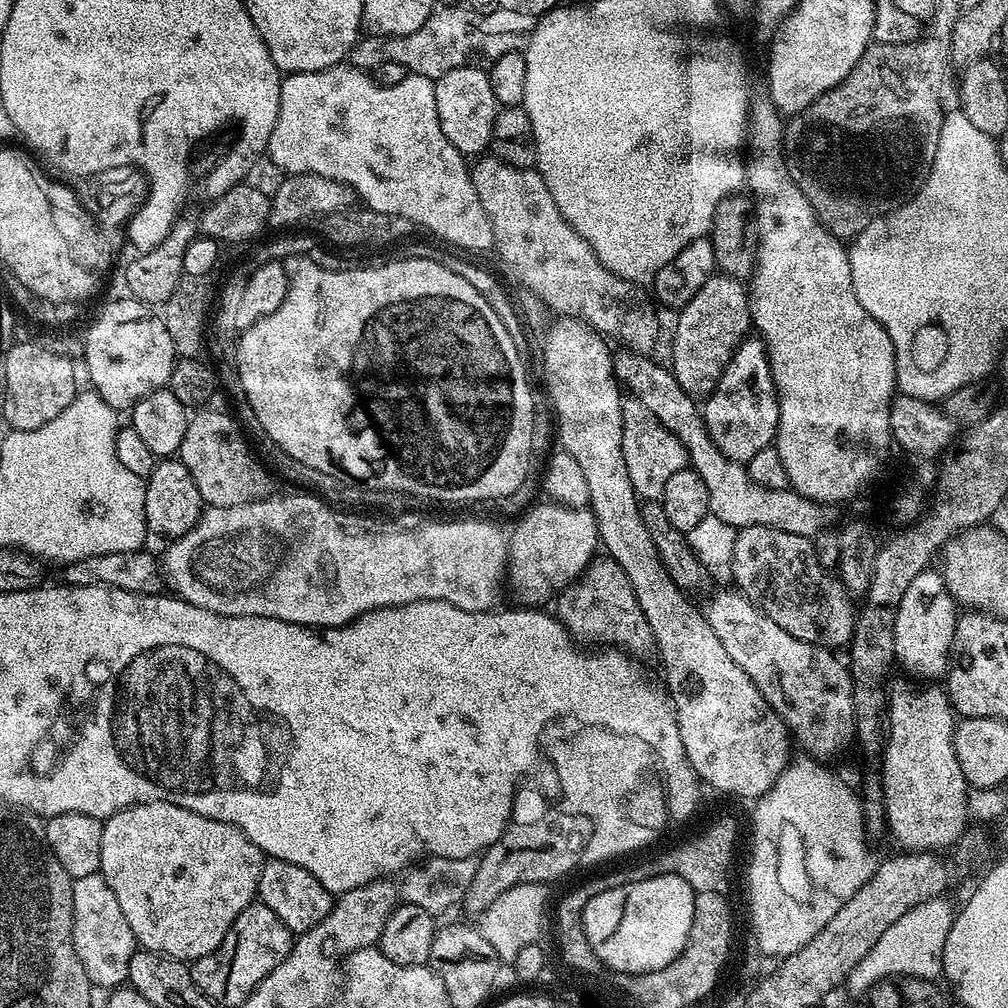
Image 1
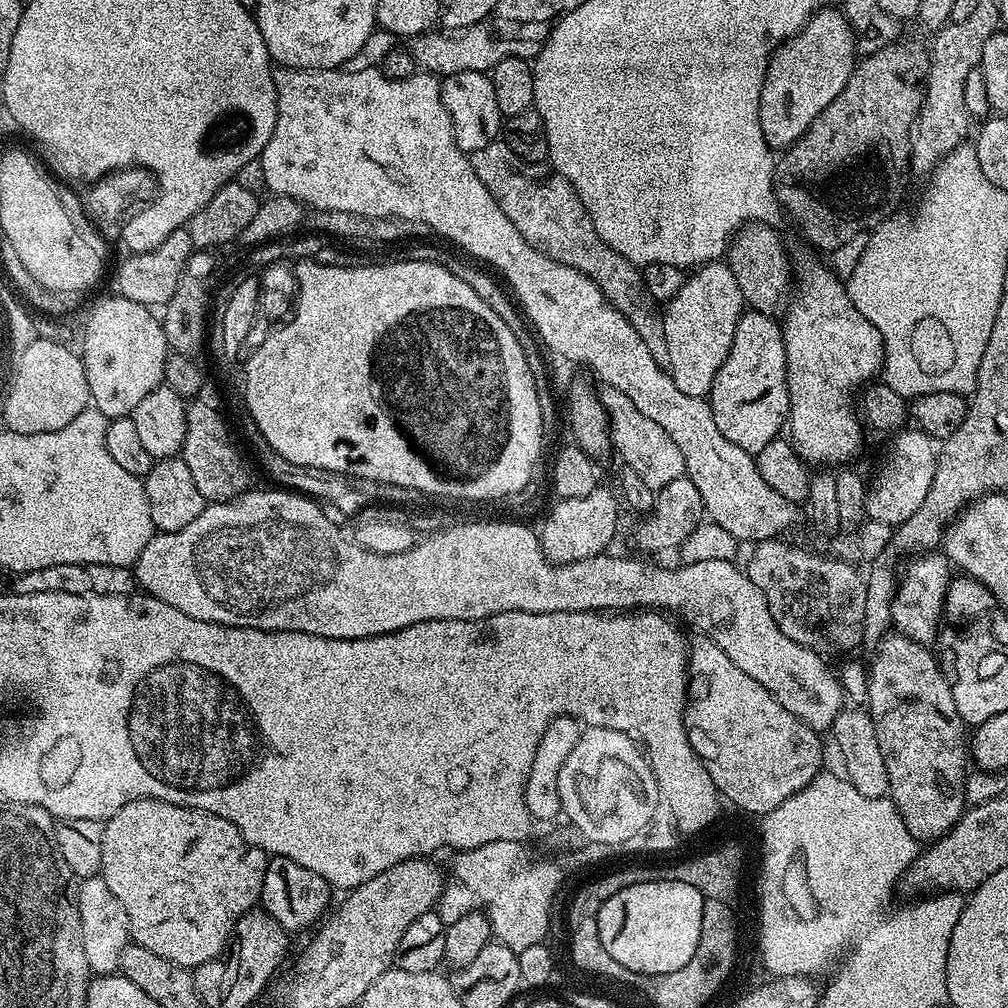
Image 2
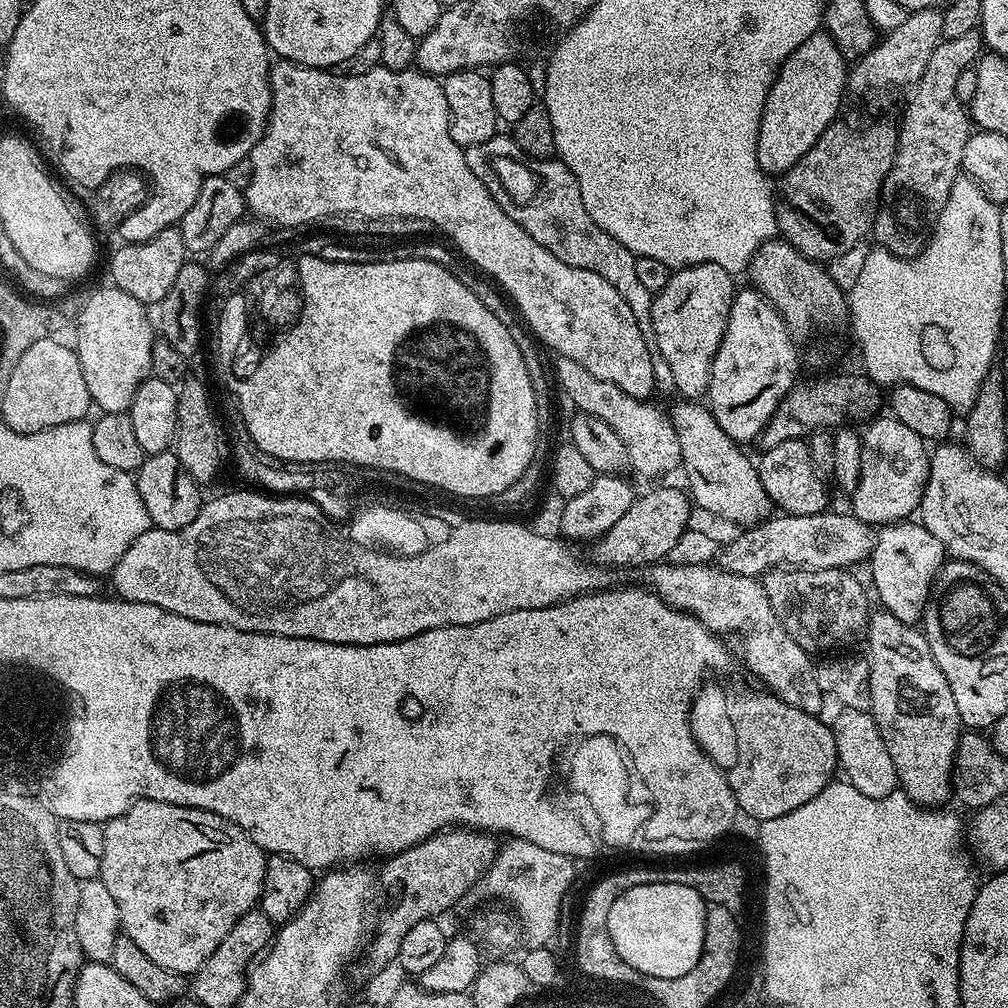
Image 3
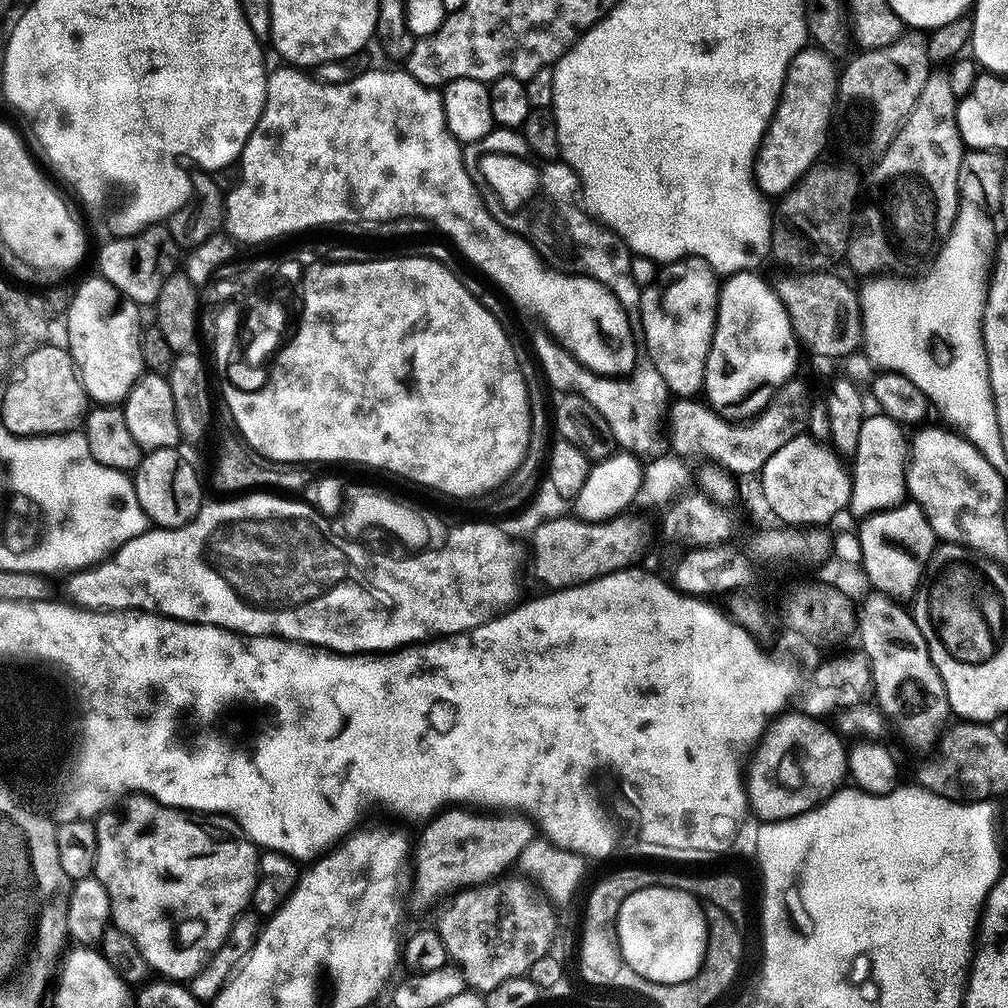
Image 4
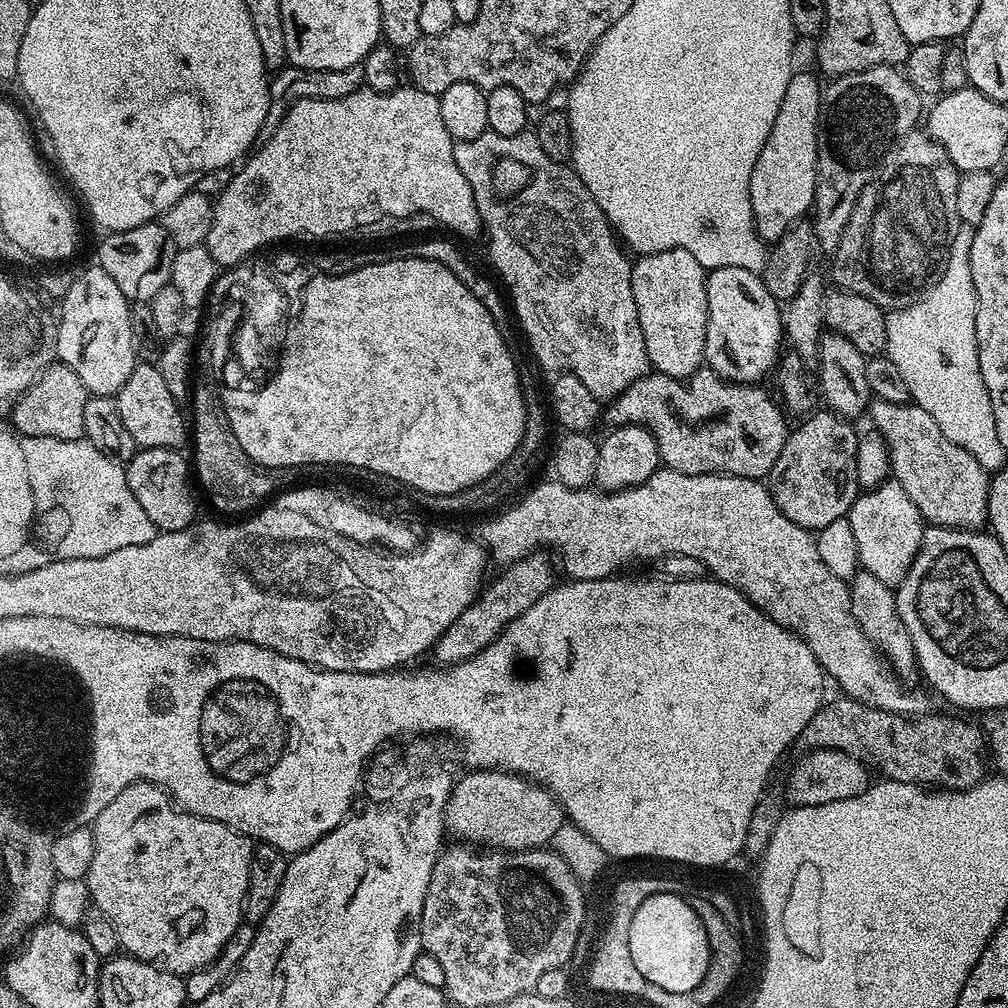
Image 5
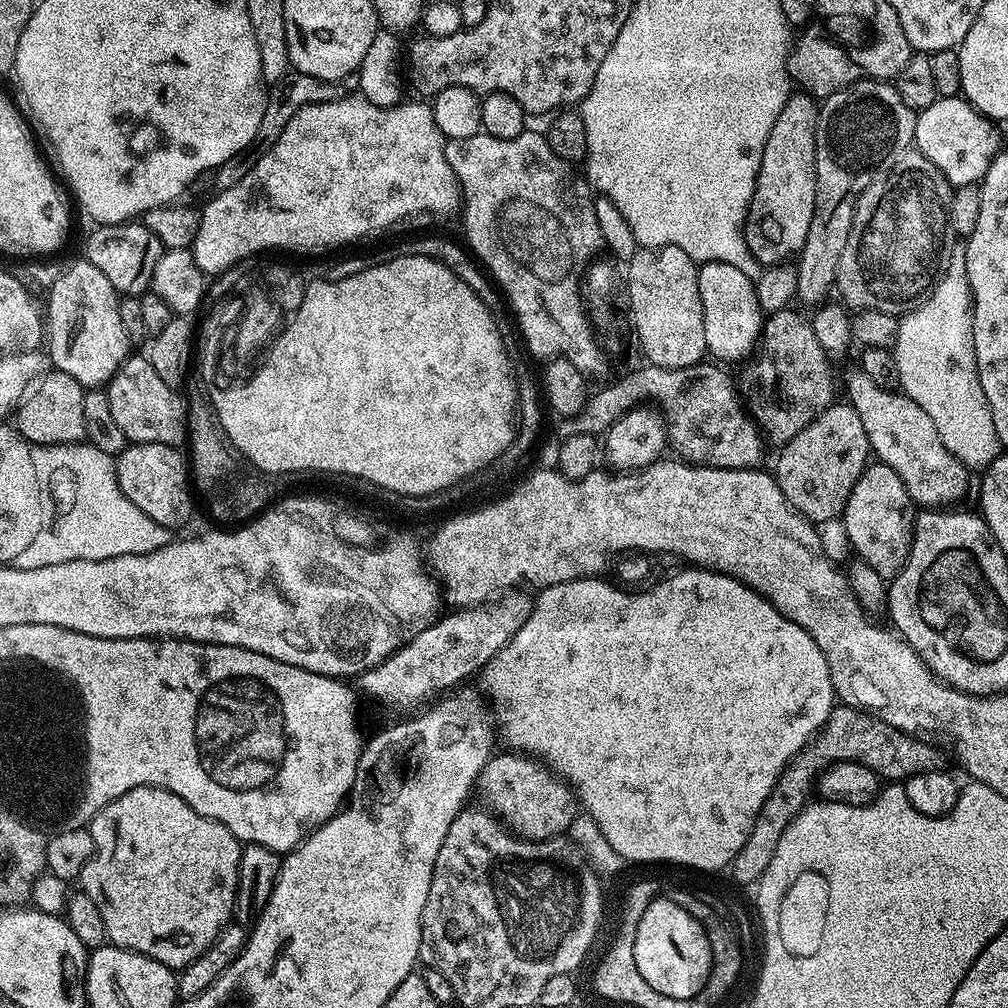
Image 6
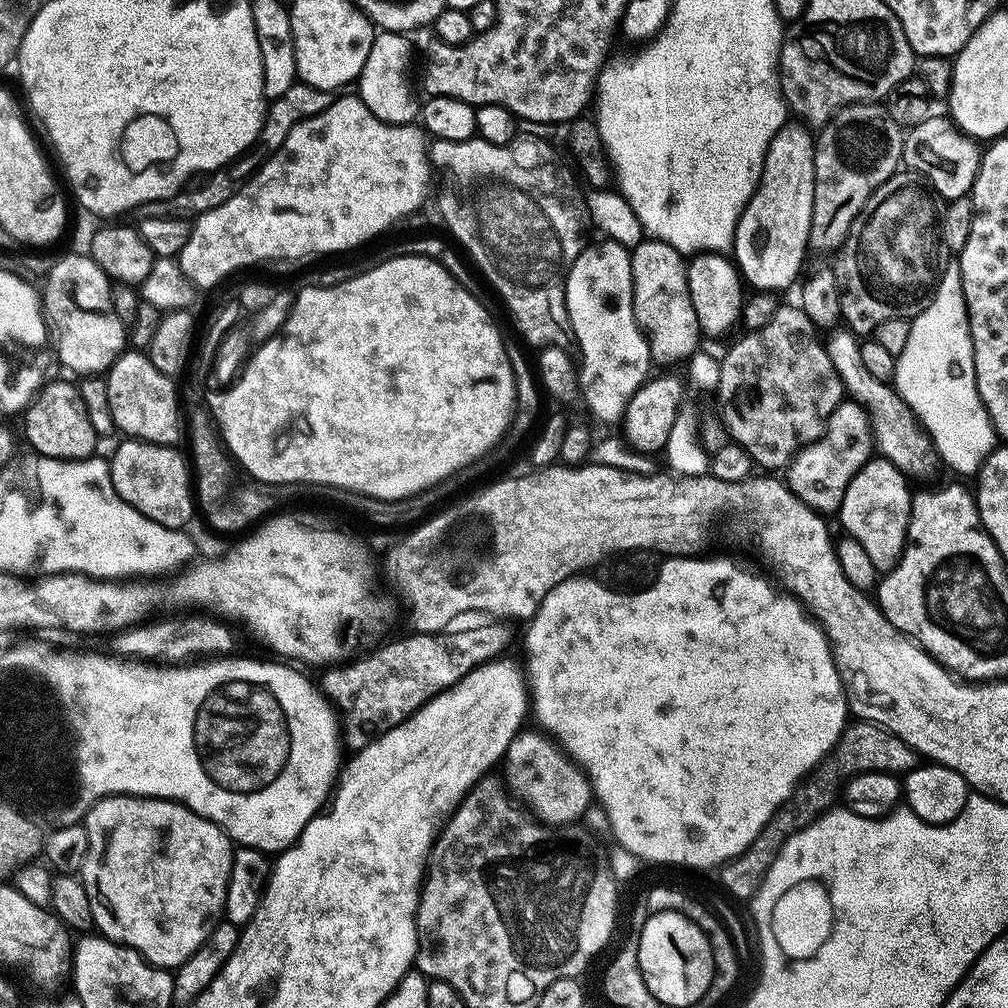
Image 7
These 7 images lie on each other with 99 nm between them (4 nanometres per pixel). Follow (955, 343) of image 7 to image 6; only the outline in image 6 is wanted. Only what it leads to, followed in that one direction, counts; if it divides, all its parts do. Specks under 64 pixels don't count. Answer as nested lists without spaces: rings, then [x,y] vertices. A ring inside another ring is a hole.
[[[957,246],[949,260],[947,257],[946,267],[926,303],[900,320],[898,342],[894,351],[900,388],[905,396],[918,402],[918,406],[922,406],[922,410],[926,410],[926,414],[934,418],[938,438],[946,442],[946,450],[950,450],[950,454],[954,454],[954,458],[958,458],[969,470],[983,470],[995,462],[997,456],[1001,455],[1002,445],[994,430],[994,418],[990,414],[986,394],[982,394],[982,382],[976,369],[972,337],[972,291],[966,278],[966,250],[963,246]]]

